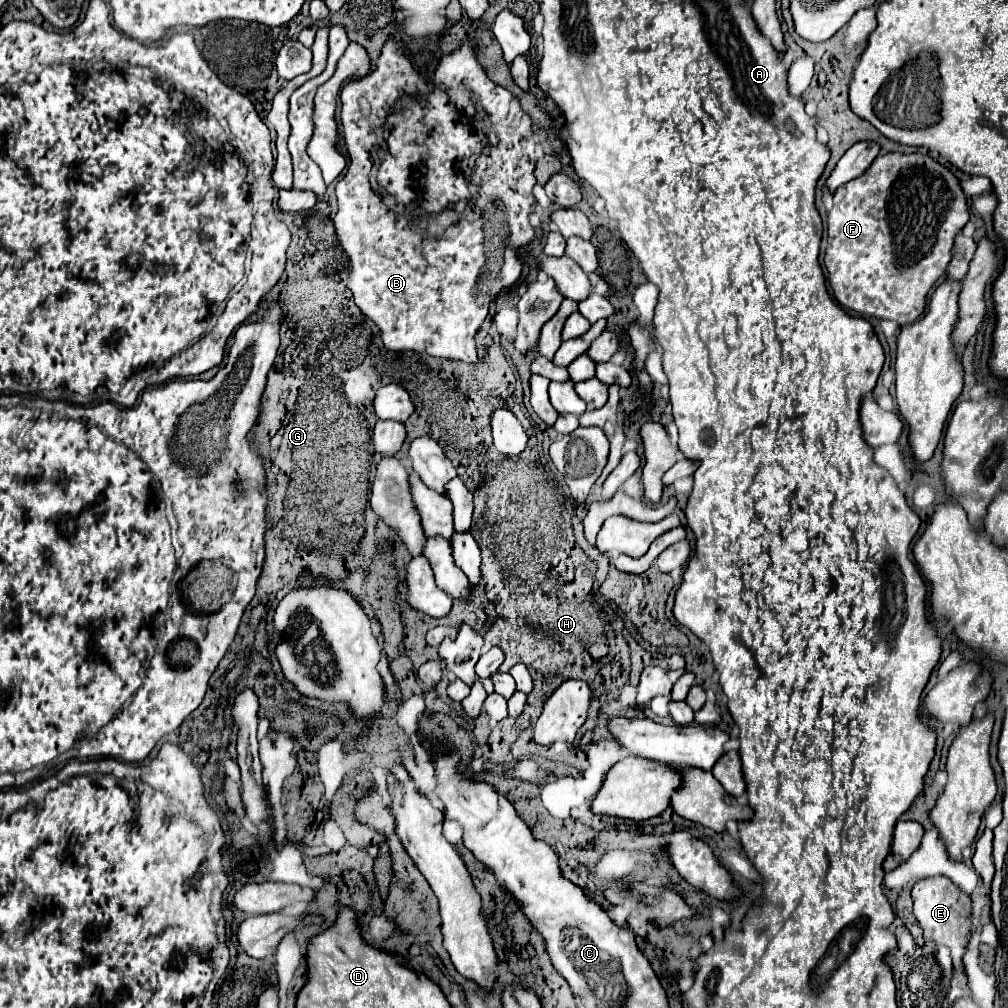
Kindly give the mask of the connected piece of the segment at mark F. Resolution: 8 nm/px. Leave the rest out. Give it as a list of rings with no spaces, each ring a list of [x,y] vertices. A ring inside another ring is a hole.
[[[918,153],[878,155],[864,175],[844,183],[834,193],[834,207],[828,211],[824,265],[836,301],[862,315],[912,325],[924,315],[928,291],[944,275],[954,235],[968,223],[968,217],[968,199],[960,181],[946,169],[946,163],[932,155]]]

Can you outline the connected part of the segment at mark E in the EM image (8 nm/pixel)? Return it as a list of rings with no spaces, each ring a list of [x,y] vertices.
[[[936,875],[936,877],[926,877],[912,887],[912,901],[914,901],[914,915],[920,923],[920,927],[924,929],[924,933],[934,943],[950,947],[952,963],[954,963],[954,967],[960,967],[962,957],[964,957],[966,947],[968,947],[968,941],[964,939],[964,935],[970,933],[970,929],[962,923],[962,915],[966,913],[964,905],[968,901],[968,897],[962,895],[960,889],[956,889],[948,877]]]

